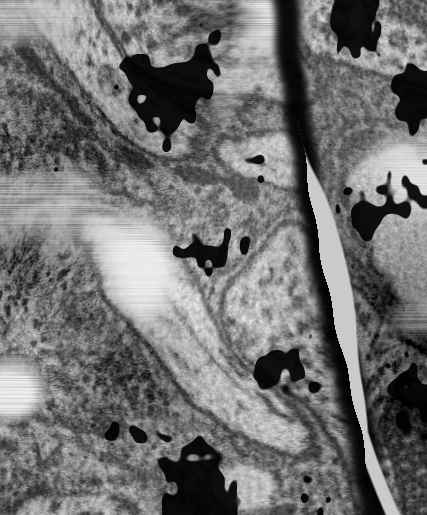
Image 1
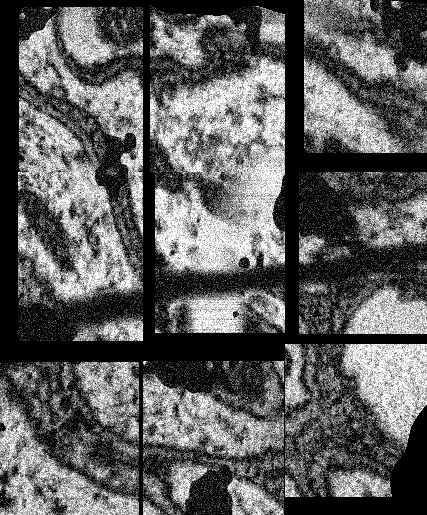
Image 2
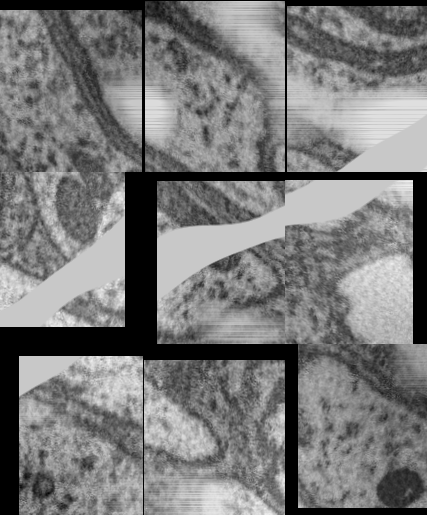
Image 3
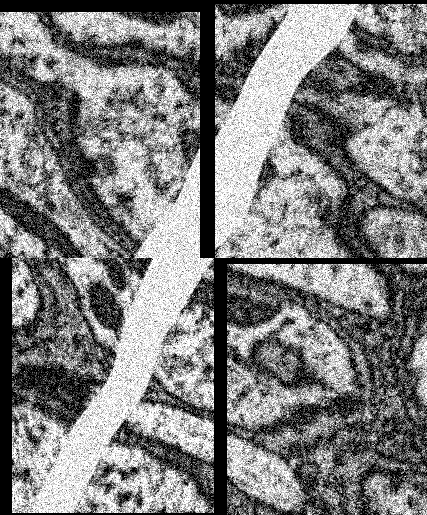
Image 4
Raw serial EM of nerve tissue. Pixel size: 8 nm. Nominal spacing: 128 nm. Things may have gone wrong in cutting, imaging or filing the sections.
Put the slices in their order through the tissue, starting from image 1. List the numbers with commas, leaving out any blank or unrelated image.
1, 3, 4, 2

